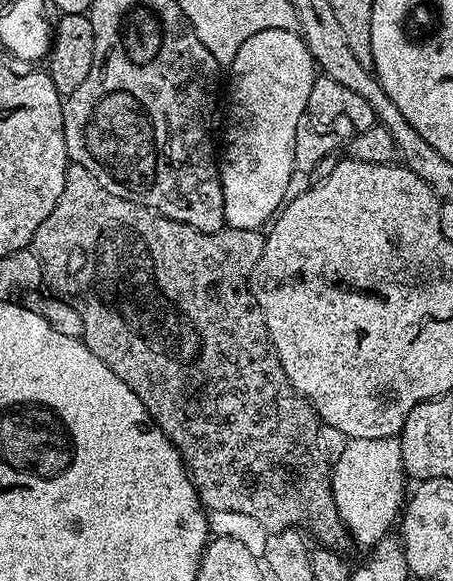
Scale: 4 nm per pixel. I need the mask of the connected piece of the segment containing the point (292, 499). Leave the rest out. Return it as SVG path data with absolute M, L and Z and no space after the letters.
M70 163L63 182L63 194L59 194L55 210L51 210L51 214L43 218L39 230L35 230L31 251L41 263L44 287L50 293L66 300L71 306L75 306L75 310L79 310L79 318L83 322L80 339L85 341L87 350L91 350L91 354L95 354L99 362L111 366L111 370L115 370L115 374L119 374L119 378L123 378L123 382L131 386L133 393L149 411L149 417L161 427L165 437L173 441L189 472L189 477L197 488L197 496L206 509L213 512L248 514L249 517L255 518L255 522L264 526L269 534L296 526L308 533L314 541L317 539L316 543L320 547L345 550L351 532L339 518L339 510L335 506L331 461L326 456L325 449L321 447L319 438L322 423L308 398L299 394L299 390L295 390L295 386L287 378L283 362L279 362L279 354L269 337L267 322L263 318L260 306L257 305L257 299L253 296L251 281L254 272L257 271L257 263L263 254L264 245L265 236L256 228L226 226L217 232L204 232L195 230L190 224L160 216L150 208L111 194L111 190L103 190L103 186L95 182L91 170L83 170L83 166Z

